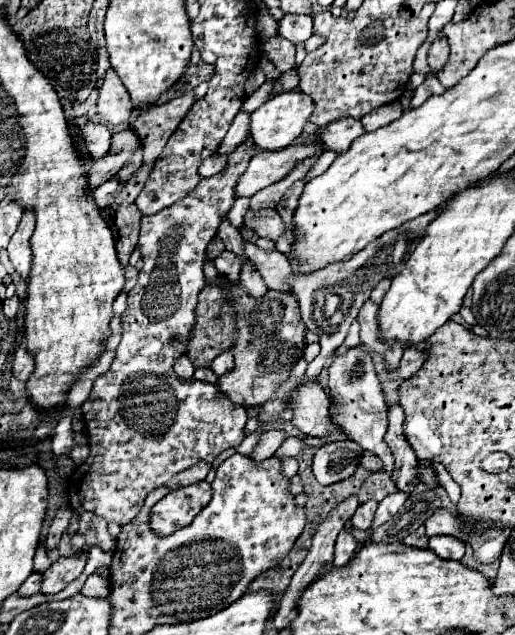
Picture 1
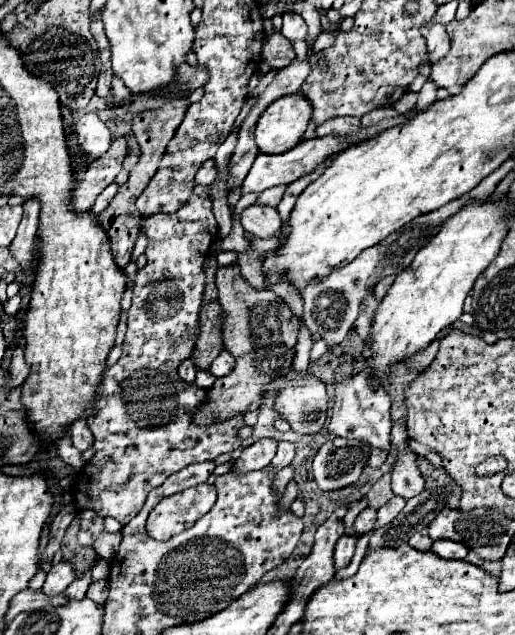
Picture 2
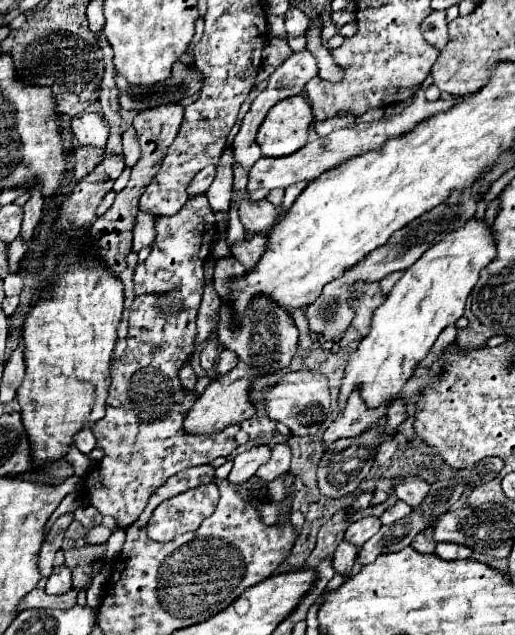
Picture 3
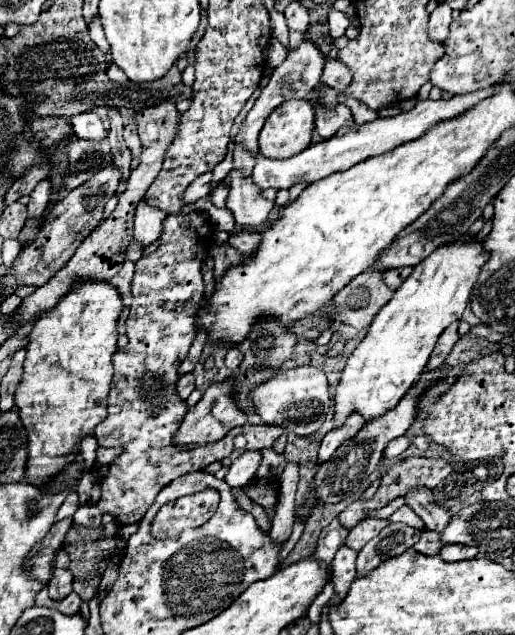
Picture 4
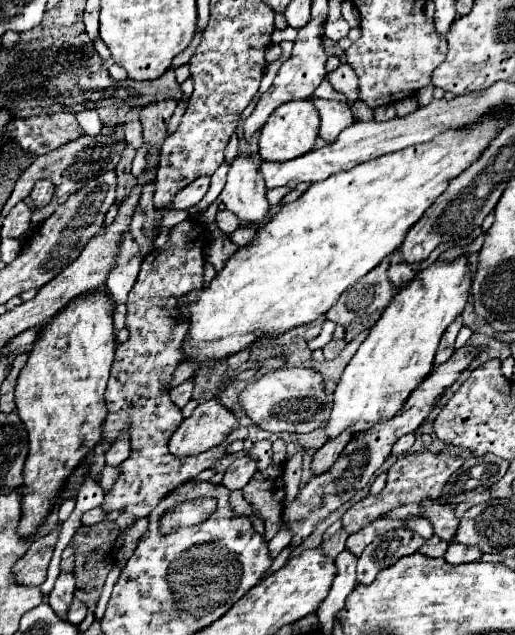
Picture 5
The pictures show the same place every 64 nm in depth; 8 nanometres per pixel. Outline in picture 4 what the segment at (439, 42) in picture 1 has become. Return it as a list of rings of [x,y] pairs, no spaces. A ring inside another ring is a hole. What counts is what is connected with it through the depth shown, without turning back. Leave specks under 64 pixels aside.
[[[440,6],[430,14],[430,20],[428,20],[428,36],[430,36],[430,40],[436,40],[436,42],[446,40],[448,24],[452,22],[450,14],[452,14],[452,10],[448,6]]]

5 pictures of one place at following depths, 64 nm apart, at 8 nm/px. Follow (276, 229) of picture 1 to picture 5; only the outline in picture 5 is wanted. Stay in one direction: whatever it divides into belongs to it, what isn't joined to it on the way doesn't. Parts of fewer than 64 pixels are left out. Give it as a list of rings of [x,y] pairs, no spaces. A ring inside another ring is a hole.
[[[260,156],[258,158],[236,158],[230,166],[230,172],[228,172],[228,180],[226,180],[226,186],[222,190],[218,199],[211,204],[206,211],[204,211],[201,216],[199,216],[199,223],[204,227],[208,227],[215,221],[215,215],[217,212],[217,207],[219,203],[224,203],[224,206],[234,212],[240,220],[240,224],[254,224],[254,222],[260,222],[268,210],[270,210],[270,204],[266,200],[266,186],[264,186],[264,180],[262,176],[258,174],[258,166],[260,166]]]

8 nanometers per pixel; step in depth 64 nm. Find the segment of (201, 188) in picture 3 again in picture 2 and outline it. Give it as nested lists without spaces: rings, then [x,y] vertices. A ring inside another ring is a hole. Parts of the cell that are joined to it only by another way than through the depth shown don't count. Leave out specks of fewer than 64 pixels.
[[[206,160],[196,174],[196,184],[210,184],[212,180],[216,180],[216,164],[214,160]]]

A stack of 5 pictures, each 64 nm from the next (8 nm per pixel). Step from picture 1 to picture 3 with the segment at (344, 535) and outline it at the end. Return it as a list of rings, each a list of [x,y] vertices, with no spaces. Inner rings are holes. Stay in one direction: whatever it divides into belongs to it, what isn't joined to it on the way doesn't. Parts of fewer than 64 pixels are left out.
[[[342,540],[334,552],[334,570],[336,572],[342,572],[342,574],[348,574],[352,570],[352,564],[354,564],[354,558],[358,554],[358,548],[354,544],[348,544],[348,540]]]

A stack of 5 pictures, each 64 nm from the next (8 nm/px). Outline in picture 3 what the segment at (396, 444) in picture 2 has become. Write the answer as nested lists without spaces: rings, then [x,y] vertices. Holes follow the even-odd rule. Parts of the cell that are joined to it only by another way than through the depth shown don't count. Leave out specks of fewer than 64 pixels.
[[[410,474],[410,476],[404,476],[404,478],[396,484],[394,494],[396,494],[400,500],[404,500],[406,504],[410,504],[412,508],[416,508],[416,506],[424,500],[424,496],[428,494],[428,490],[430,490],[430,484],[428,484],[428,482],[424,482],[420,476]]]

